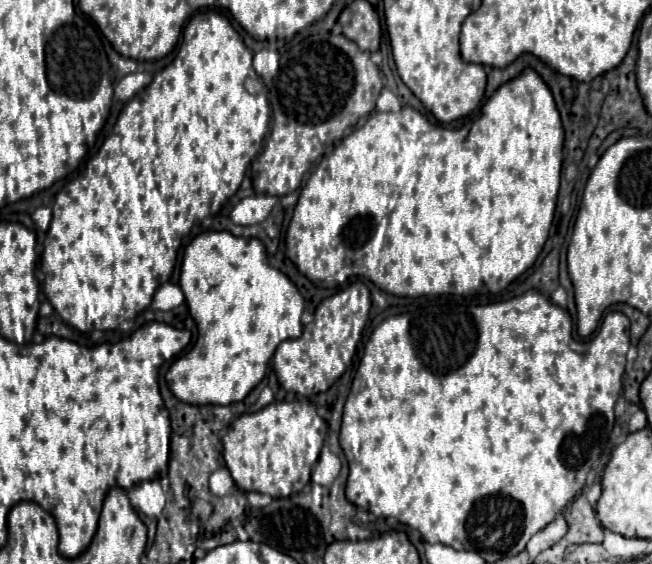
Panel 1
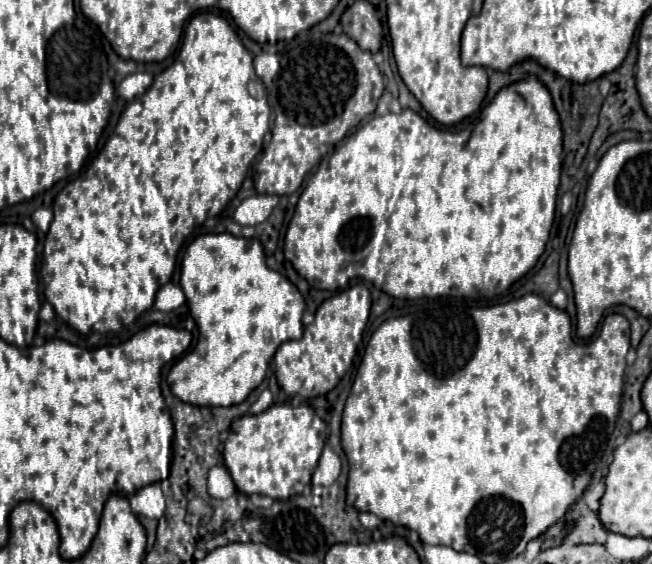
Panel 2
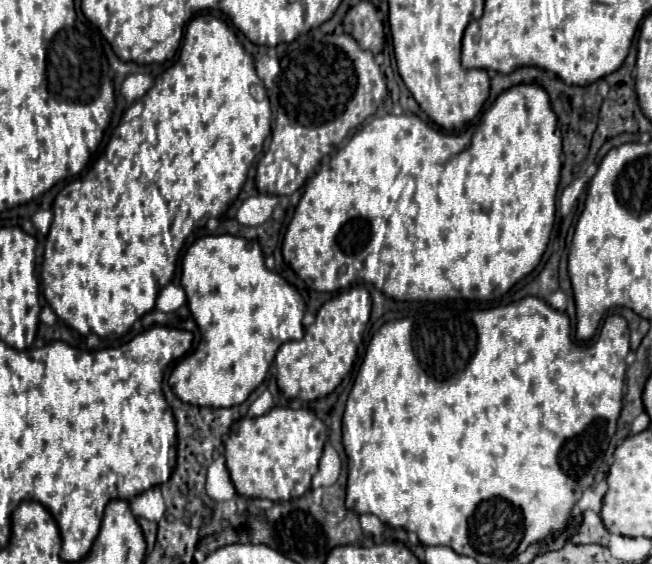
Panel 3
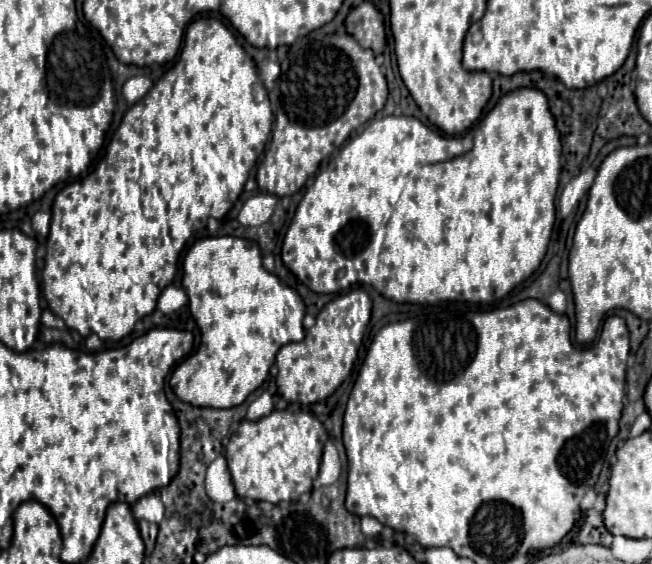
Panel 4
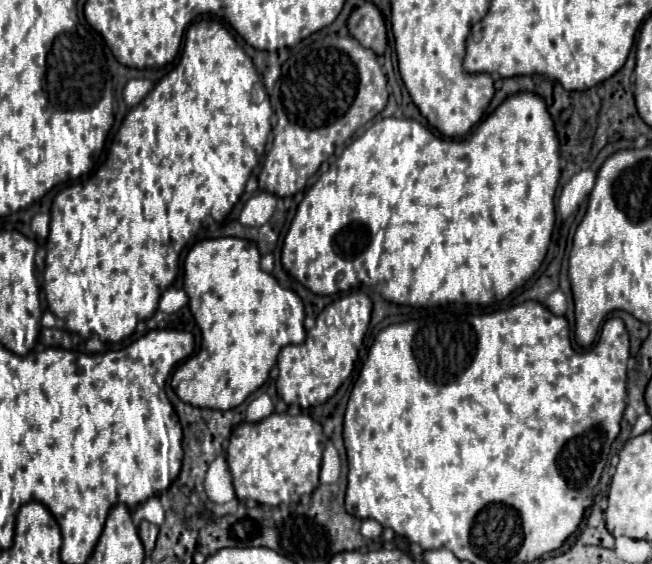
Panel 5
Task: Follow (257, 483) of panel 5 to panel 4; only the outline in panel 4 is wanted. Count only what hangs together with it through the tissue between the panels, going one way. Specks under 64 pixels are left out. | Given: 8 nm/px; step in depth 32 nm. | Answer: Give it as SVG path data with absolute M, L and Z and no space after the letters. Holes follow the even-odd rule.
M272 410L258 420L242 420L226 444L226 460L230 460L228 470L236 494L240 498L266 500L272 504L298 500L312 490L326 440L328 432L324 424L308 410Z

